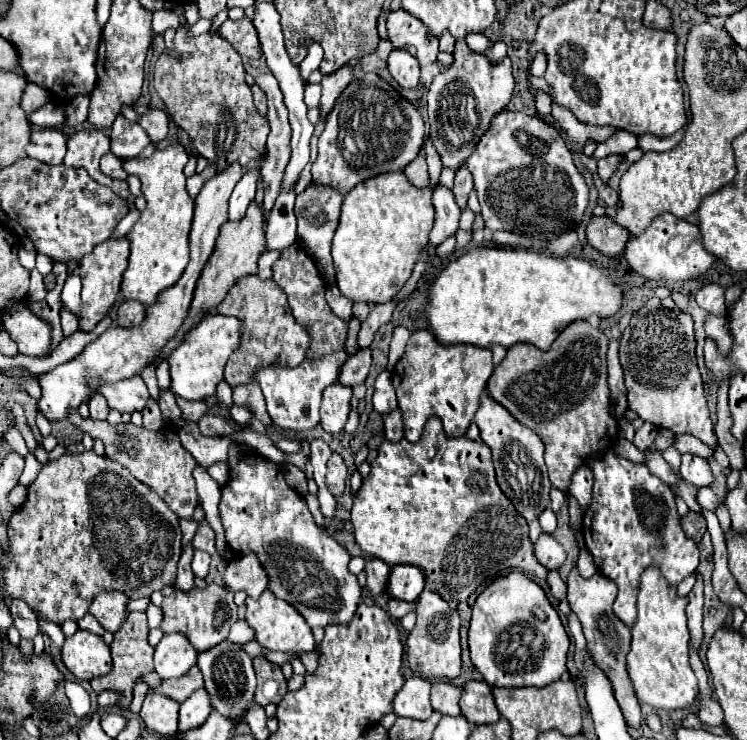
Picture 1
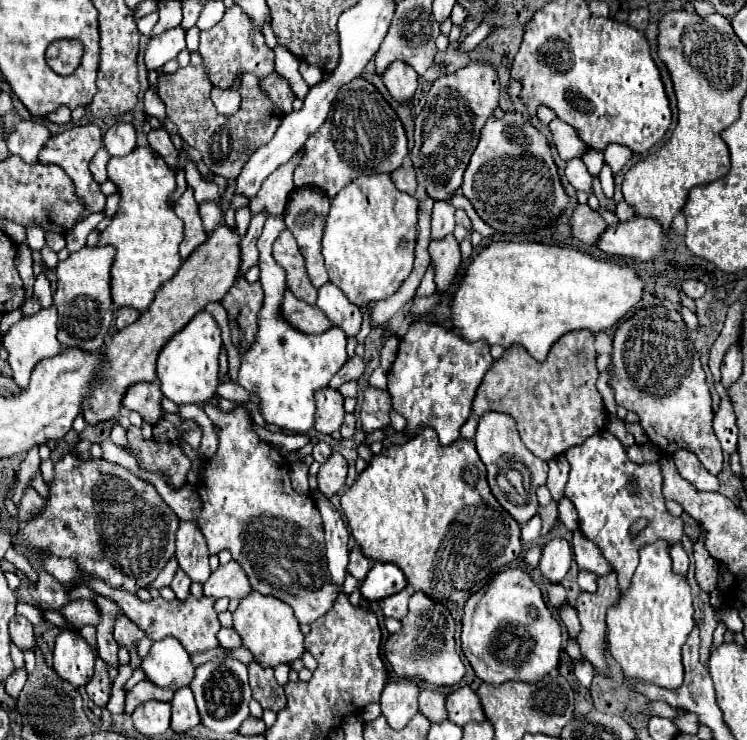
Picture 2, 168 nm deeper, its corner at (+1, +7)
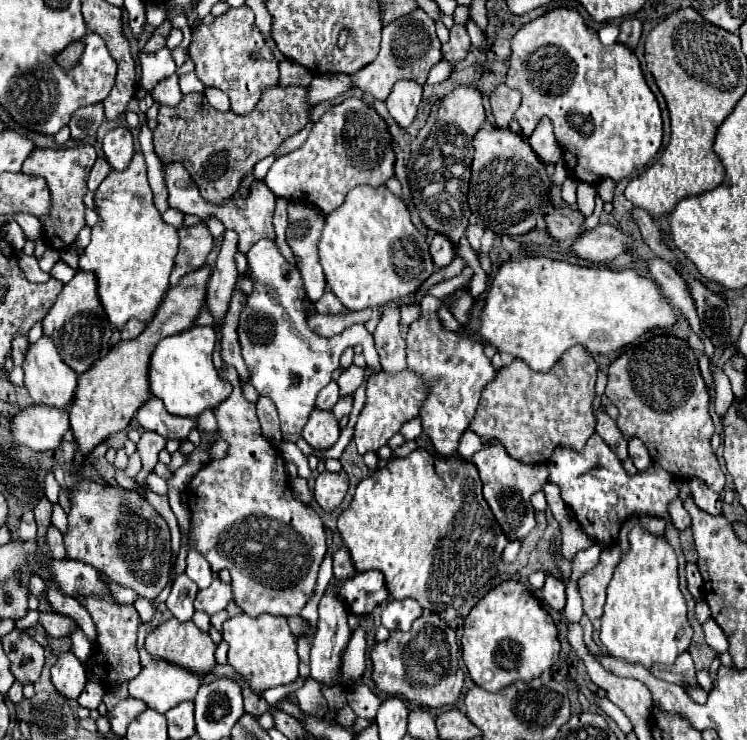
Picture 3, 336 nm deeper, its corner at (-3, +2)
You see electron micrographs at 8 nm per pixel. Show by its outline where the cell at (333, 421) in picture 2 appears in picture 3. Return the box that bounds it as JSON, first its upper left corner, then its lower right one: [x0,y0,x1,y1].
[302,409,340,449]

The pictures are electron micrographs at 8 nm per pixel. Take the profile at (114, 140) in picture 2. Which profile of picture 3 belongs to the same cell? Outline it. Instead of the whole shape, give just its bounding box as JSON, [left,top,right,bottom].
[104,127,134,171]

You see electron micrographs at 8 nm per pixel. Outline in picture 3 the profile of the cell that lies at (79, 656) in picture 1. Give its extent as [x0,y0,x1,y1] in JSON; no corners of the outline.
[52,651,88,699]

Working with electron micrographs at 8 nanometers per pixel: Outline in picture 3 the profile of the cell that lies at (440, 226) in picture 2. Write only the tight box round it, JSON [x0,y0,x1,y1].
[430,233,454,267]

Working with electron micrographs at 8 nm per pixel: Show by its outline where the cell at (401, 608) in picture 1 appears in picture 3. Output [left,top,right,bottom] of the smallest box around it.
[382,599,422,631]

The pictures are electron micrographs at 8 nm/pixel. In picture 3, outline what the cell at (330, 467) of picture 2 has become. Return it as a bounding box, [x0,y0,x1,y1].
[316,471,350,511]

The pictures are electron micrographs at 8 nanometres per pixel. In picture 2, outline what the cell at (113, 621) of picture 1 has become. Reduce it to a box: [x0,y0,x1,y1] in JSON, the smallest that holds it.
[60,600,98,632]

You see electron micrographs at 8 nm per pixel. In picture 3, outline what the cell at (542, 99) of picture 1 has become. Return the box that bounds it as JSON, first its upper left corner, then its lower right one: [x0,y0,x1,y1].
[530,119,562,165]

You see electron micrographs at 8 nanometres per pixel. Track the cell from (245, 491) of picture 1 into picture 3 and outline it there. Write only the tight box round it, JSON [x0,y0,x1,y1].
[186,369,326,617]

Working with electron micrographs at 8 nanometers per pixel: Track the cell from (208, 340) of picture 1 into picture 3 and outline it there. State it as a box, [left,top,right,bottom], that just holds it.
[150,327,232,417]

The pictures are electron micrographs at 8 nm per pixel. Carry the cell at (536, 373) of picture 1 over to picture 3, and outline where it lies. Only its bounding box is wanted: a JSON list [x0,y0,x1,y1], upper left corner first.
[470,345,596,463]

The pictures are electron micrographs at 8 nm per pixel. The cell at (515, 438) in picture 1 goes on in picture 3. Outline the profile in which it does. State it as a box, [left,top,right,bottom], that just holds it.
[472,441,548,539]

